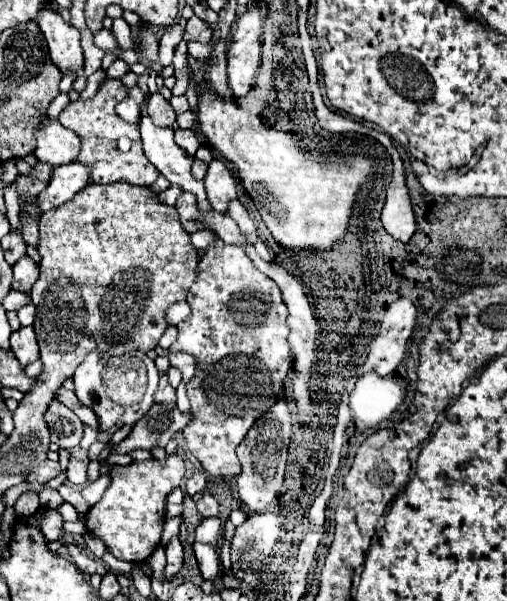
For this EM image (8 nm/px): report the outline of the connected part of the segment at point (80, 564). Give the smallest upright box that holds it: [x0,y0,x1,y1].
[68,545,108,577]

